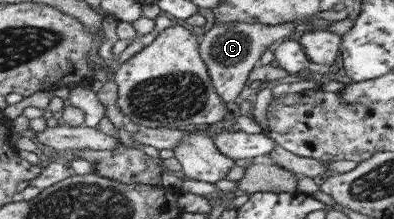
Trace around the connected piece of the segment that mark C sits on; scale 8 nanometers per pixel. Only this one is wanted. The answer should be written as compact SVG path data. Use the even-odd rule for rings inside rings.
M215 23L204 32L199 43L200 57L208 68L215 92L229 103L235 100L245 84L250 72L256 67L261 55L277 40L287 38L289 23L263 25L259 23Z

